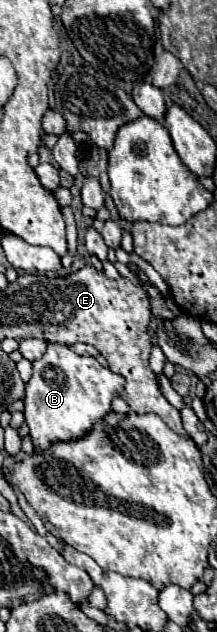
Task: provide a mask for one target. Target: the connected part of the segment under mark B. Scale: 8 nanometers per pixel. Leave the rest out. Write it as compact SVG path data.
M50 343L44 357L34 361L32 365L34 373L26 383L24 415L36 453L44 453L54 443L84 437L96 421L104 419L112 411L112 399L120 397L124 389L122 375L116 375L108 367L102 367L94 357L76 355L66 345Z

